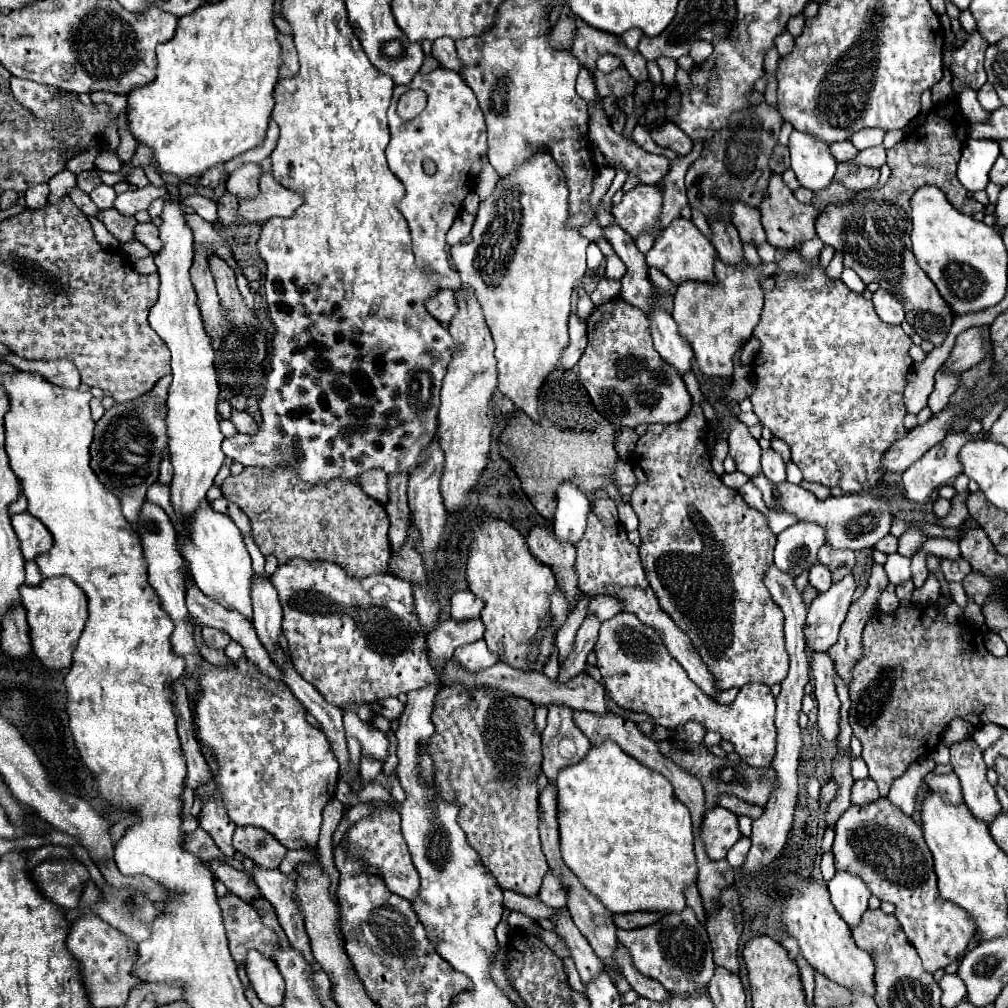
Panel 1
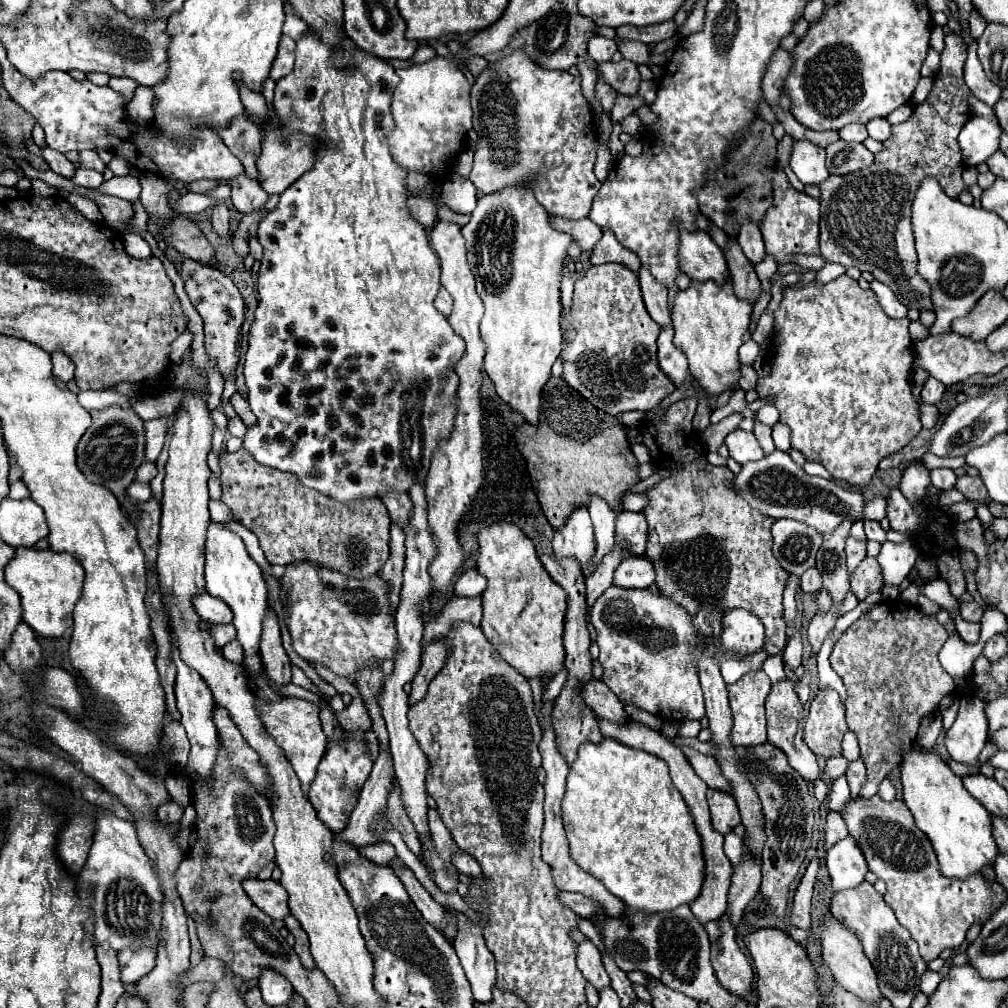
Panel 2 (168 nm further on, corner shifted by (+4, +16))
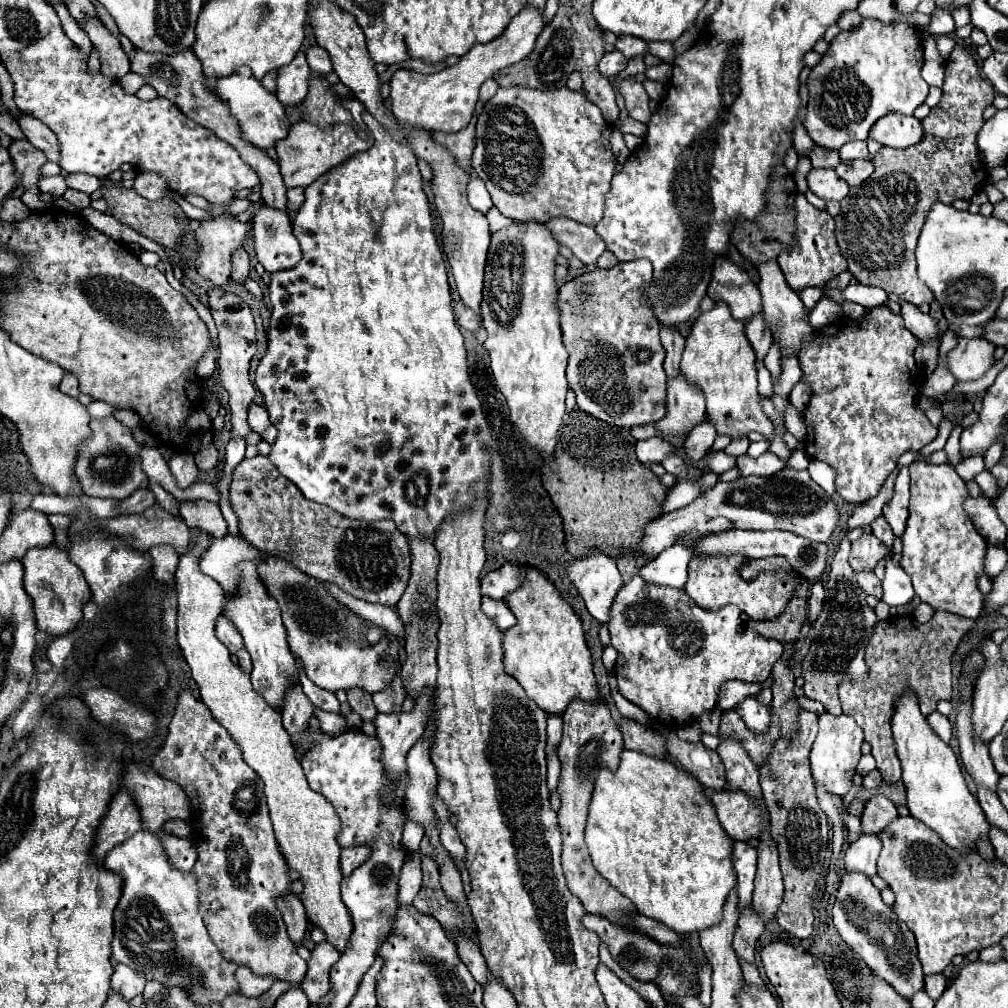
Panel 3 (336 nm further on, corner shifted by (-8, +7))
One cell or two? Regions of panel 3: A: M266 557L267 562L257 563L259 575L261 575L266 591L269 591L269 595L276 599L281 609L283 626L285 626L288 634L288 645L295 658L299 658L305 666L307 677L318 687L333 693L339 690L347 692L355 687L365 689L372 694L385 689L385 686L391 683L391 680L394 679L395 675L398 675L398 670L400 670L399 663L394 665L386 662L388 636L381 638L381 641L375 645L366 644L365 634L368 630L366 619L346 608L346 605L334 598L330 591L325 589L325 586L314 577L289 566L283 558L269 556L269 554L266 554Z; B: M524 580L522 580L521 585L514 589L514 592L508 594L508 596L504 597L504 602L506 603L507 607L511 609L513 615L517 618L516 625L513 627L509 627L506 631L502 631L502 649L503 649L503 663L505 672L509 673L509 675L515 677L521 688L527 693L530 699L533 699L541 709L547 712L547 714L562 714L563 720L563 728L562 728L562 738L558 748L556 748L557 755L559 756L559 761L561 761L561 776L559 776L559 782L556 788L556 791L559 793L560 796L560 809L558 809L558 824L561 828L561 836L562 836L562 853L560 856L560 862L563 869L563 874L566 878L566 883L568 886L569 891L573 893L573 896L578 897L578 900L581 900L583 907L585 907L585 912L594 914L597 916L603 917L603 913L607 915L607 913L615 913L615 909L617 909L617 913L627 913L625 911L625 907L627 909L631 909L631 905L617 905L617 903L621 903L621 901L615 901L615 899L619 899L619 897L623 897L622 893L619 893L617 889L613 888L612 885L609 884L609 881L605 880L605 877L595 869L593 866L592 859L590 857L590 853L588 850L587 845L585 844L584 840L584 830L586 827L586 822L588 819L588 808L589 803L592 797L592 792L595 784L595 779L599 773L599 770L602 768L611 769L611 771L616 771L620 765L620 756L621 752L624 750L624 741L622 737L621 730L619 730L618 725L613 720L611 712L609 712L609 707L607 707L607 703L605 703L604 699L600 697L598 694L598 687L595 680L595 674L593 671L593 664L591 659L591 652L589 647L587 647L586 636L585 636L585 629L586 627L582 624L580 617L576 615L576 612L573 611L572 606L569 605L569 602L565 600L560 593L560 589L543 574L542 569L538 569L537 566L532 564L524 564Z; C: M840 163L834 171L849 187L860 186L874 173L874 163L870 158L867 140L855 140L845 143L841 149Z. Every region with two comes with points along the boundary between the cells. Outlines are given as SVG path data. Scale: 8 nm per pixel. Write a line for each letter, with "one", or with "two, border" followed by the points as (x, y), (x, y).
A: one
B: two, border (598, 694), (592, 700), (575, 697), (565, 707), (562, 714)
C: two, border (869, 158), (854, 159), (840, 160)

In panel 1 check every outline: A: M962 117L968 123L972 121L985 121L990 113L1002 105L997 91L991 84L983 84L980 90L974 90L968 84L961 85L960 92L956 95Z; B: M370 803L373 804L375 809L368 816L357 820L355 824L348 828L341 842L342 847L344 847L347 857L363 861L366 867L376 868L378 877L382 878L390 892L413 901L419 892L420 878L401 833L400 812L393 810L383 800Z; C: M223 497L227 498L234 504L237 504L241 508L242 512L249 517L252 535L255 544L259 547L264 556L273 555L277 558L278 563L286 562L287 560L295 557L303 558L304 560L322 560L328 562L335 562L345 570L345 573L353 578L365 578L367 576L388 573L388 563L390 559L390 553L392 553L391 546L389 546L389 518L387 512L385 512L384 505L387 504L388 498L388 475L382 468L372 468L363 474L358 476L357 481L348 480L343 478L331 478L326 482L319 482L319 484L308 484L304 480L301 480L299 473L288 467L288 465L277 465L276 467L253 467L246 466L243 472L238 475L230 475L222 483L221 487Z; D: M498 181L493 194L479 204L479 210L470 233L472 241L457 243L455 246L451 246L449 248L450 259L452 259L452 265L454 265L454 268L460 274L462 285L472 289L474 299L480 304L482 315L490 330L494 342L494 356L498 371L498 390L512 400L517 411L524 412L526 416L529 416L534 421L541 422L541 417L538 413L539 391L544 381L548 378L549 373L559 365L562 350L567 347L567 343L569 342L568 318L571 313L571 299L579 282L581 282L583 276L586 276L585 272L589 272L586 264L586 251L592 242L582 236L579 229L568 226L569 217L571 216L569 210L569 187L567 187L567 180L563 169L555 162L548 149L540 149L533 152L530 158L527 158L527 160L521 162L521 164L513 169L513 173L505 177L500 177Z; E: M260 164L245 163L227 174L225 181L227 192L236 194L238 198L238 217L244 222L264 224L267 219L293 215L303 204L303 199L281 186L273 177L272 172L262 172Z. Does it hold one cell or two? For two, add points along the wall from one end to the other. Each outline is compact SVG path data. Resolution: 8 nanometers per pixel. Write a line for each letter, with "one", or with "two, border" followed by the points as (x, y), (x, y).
A: two, border (976, 90), (978, 102), (989, 113)
B: one
C: two, border (355, 481), (368, 495), (383, 505)
D: one
E: two, border (262, 172), (258, 180), (257, 194), (244, 197), (238, 201)

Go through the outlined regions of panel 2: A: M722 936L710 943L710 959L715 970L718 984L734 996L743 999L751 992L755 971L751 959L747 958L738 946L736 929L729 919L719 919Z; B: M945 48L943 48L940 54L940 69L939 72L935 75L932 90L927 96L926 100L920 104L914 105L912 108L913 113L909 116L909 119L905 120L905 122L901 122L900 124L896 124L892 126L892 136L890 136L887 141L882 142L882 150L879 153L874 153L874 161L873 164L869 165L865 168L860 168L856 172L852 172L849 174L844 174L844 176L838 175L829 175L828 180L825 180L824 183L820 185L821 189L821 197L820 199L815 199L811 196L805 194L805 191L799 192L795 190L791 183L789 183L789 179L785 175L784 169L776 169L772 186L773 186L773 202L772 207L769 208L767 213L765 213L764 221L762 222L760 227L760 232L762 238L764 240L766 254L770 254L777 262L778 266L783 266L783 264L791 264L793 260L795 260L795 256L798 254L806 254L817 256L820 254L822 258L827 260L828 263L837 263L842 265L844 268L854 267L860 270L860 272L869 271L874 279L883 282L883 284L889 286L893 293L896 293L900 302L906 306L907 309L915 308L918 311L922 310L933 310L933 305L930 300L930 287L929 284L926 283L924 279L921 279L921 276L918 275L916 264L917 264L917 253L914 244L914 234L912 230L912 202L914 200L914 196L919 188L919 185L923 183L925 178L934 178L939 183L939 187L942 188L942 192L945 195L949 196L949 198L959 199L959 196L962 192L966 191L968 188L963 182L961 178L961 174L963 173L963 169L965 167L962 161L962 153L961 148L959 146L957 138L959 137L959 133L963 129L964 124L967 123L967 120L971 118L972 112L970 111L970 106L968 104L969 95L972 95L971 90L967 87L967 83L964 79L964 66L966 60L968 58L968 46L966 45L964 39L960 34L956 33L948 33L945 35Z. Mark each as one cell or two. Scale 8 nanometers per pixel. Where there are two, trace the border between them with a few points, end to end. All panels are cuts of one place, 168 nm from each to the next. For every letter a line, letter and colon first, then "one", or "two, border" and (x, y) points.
A: one
B: two, border (820, 199), (818, 236), (820, 253)

